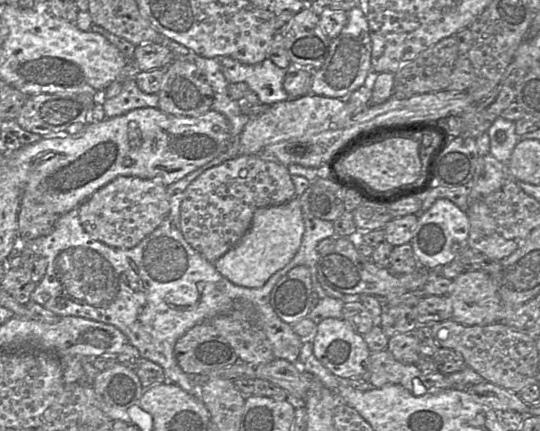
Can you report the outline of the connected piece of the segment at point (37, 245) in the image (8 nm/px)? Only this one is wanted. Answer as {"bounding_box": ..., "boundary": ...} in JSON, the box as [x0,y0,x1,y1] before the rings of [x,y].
{"bounding_box":[19,134,344,401],"boundary":[[[230,134],[229,147],[223,153],[179,181],[167,186],[170,203],[167,217],[152,233],[130,249],[113,248],[94,240],[81,226],[78,208],[59,216],[54,229],[48,235],[28,241],[19,241],[19,244],[24,248],[32,250],[47,261],[46,272],[31,294],[30,301],[43,306],[59,317],[82,317],[113,325],[127,337],[128,343],[138,349],[141,358],[152,361],[163,369],[166,382],[179,386],[200,401],[202,401],[201,384],[179,367],[174,354],[175,343],[193,326],[208,322],[217,315],[228,314],[234,306],[250,304],[255,314],[251,316],[249,323],[255,324],[266,334],[272,345],[275,359],[285,359],[291,363],[296,362],[303,344],[301,337],[294,332],[292,325],[284,322],[276,314],[269,301],[270,293],[277,281],[296,266],[304,265],[309,268],[312,283],[311,296],[312,299],[318,296],[318,303],[310,310],[308,318],[316,325],[326,318],[342,318],[344,305],[341,299],[328,296],[318,281],[317,263],[320,254],[317,251],[317,245],[325,238],[336,237],[336,234],[332,221],[319,219],[310,211],[309,197],[312,192],[312,183],[299,196],[305,231],[298,252],[286,266],[275,272],[260,288],[241,287],[231,283],[215,269],[213,263],[204,259],[186,242],[181,232],[180,205],[186,188],[206,170],[239,156],[239,147],[240,136],[234,137],[231,141]]]}

